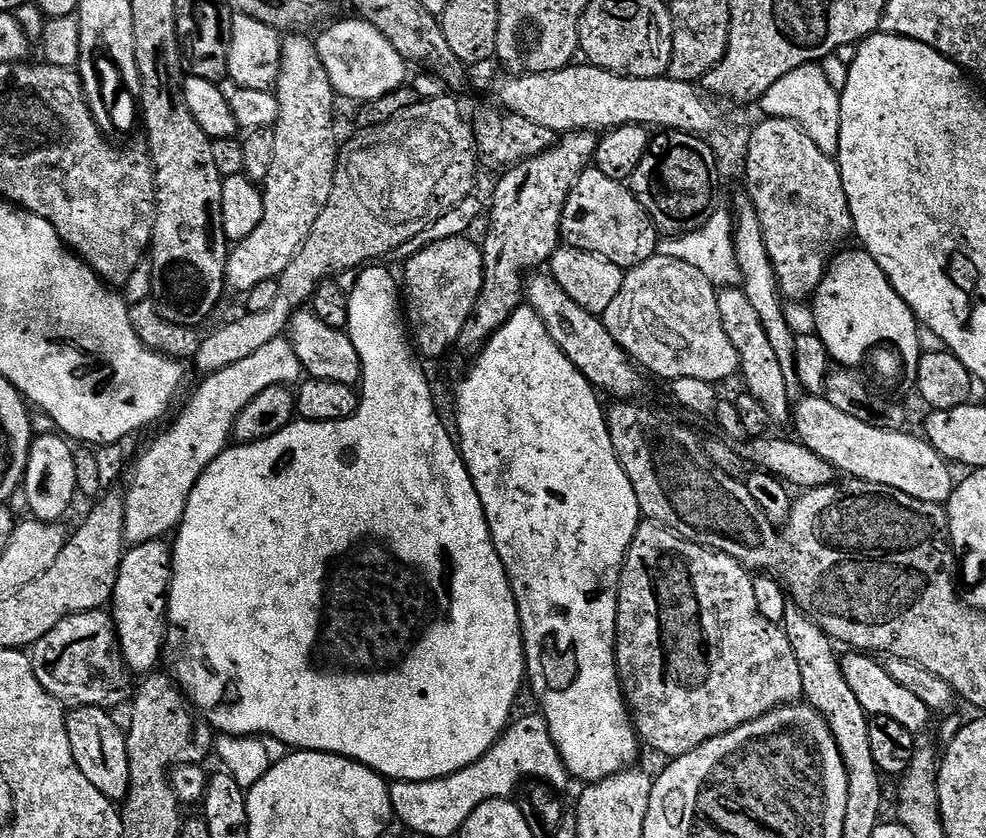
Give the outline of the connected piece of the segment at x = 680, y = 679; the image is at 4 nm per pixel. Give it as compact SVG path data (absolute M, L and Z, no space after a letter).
M642 522L634 534L634 538L628 547L628 553L624 559L624 566L620 570L620 597L616 603L616 673L620 676L620 688L624 692L624 702L628 706L628 711L632 713L632 722L636 725L636 735L640 737L645 745L648 744L656 752L668 756L664 758L675 758L690 754L698 746L726 734L743 724L749 724L752 720L757 720L759 716L764 716L767 712L773 712L775 708L783 708L785 704L795 704L803 697L804 687L802 686L802 673L798 671L798 658L794 658L794 650L790 650L790 642L786 638L783 627L774 622L766 622L762 618L762 610L758 610L758 602L754 599L753 573L739 564L734 558L730 558L721 552L714 552L710 548L703 548L701 544L695 544L689 540L683 540L677 532L671 532L668 528L663 528L661 524L655 522Z

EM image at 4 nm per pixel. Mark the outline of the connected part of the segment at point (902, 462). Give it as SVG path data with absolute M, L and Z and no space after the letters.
M805 395L797 399L795 424L799 443L814 450L818 458L833 464L837 473L845 477L902 490L902 494L910 494L910 498L918 498L918 502L944 506L952 496L954 479L948 469L951 468L949 461L939 456L927 439L919 435L911 436L908 430L895 432L866 426L866 422L858 422L858 418L850 418L850 414L842 414L842 410L830 406L823 396Z

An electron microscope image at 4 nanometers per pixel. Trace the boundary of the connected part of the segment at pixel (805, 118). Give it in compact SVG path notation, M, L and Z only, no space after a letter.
M834 54L827 56L822 66L817 63L800 66L774 82L759 100L758 108L769 119L794 121L824 154L835 157L840 151L841 140L840 93L846 86L847 77L848 66Z

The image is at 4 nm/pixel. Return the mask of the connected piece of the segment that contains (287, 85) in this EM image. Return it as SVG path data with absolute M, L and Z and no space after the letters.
M288 34L281 39L282 46L282 62L278 70L278 78L276 79L275 94L278 102L278 118L274 127L271 129L274 134L274 163L270 166L270 174L262 182L262 191L264 194L264 209L262 210L262 222L258 222L258 227L254 229L254 234L250 234L250 238L239 241L228 253L228 269L224 275L227 287L232 288L240 294L247 294L254 286L258 286L258 282L266 282L267 280L276 280L285 270L286 266L290 266L290 262L294 258L294 254L298 254L298 250L306 242L306 238L314 230L314 222L318 222L318 214L322 214L322 210L326 206L326 202L332 193L334 186L334 174L336 173L336 157L338 155L338 140L336 144L336 124L332 119L336 116L336 103L338 97L336 91L332 88L330 82L330 74L326 74L326 66L322 66L322 62L318 58L318 50L316 49L315 39L308 34Z

